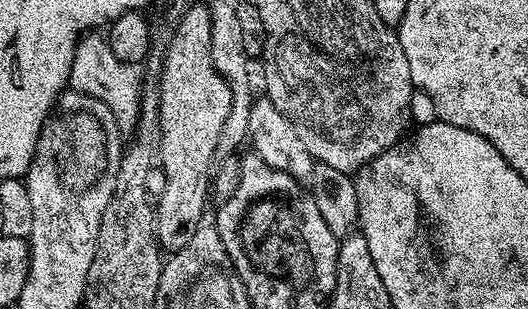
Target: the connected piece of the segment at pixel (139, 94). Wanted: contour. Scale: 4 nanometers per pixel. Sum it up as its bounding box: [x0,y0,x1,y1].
[67,33,145,133]

